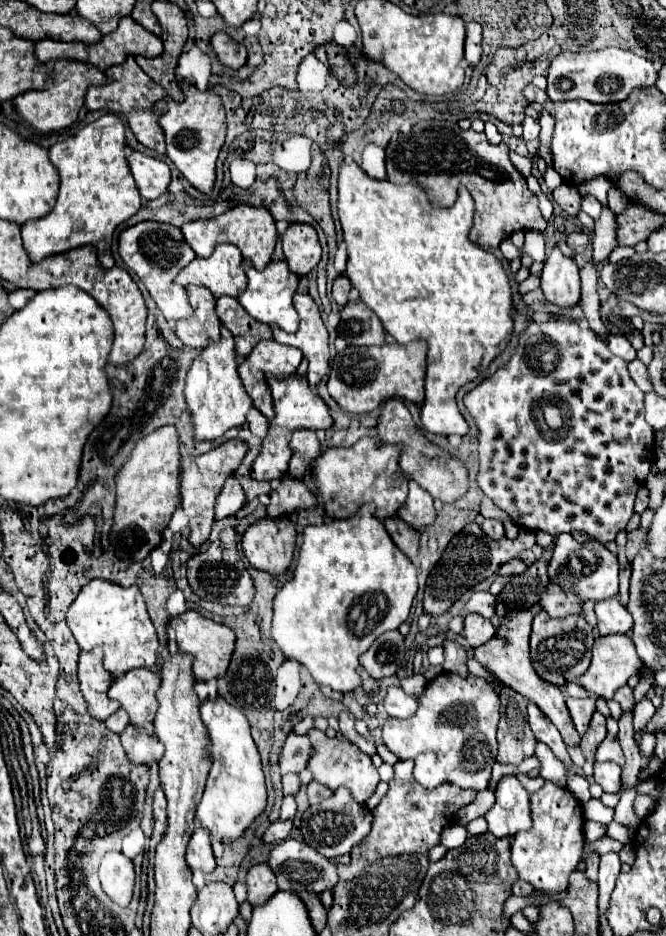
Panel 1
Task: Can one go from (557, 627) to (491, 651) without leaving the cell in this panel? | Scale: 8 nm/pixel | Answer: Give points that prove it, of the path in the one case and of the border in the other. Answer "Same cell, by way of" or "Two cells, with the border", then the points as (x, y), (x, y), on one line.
Two cells, with the border (535, 612), (530, 636), (530, 656), (534, 670), (546, 682), (563, 688)

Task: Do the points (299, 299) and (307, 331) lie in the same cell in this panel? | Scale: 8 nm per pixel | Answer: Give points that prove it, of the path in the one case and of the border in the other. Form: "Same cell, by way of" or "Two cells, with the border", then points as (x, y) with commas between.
Same cell, by way of (309, 331)

